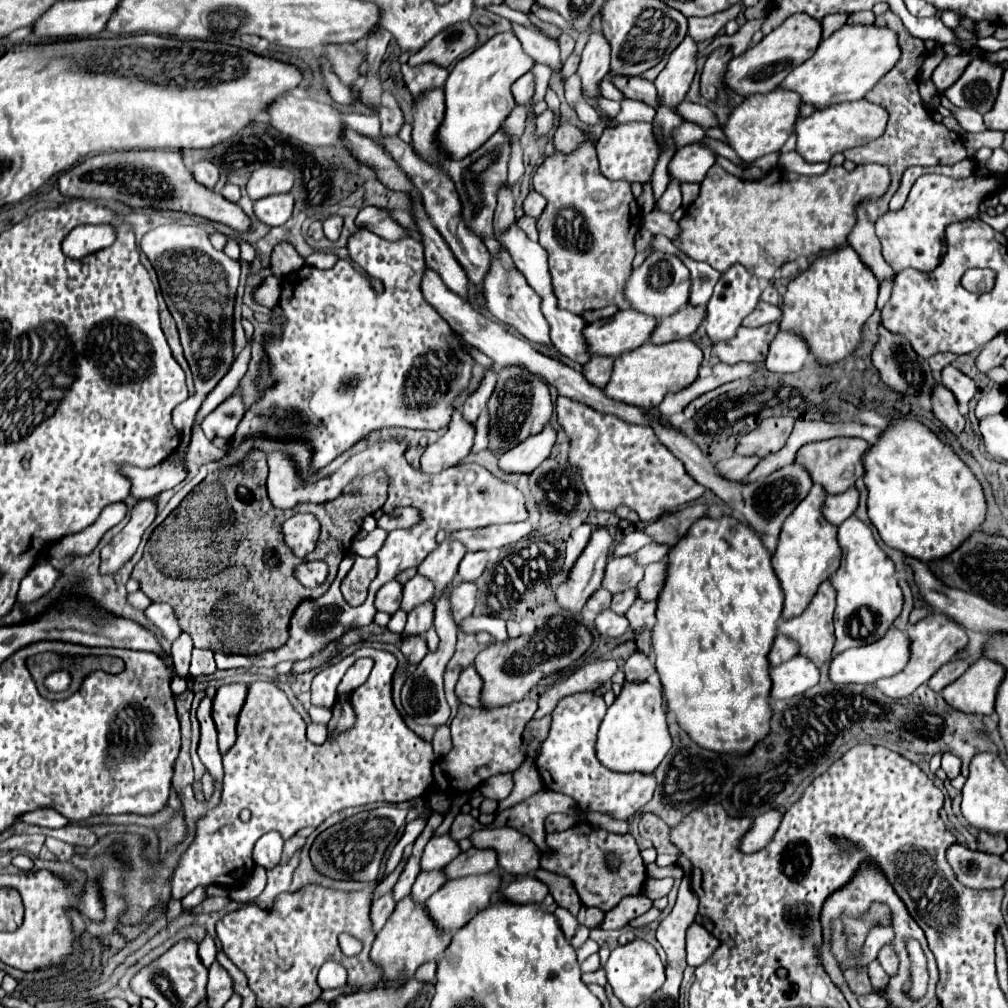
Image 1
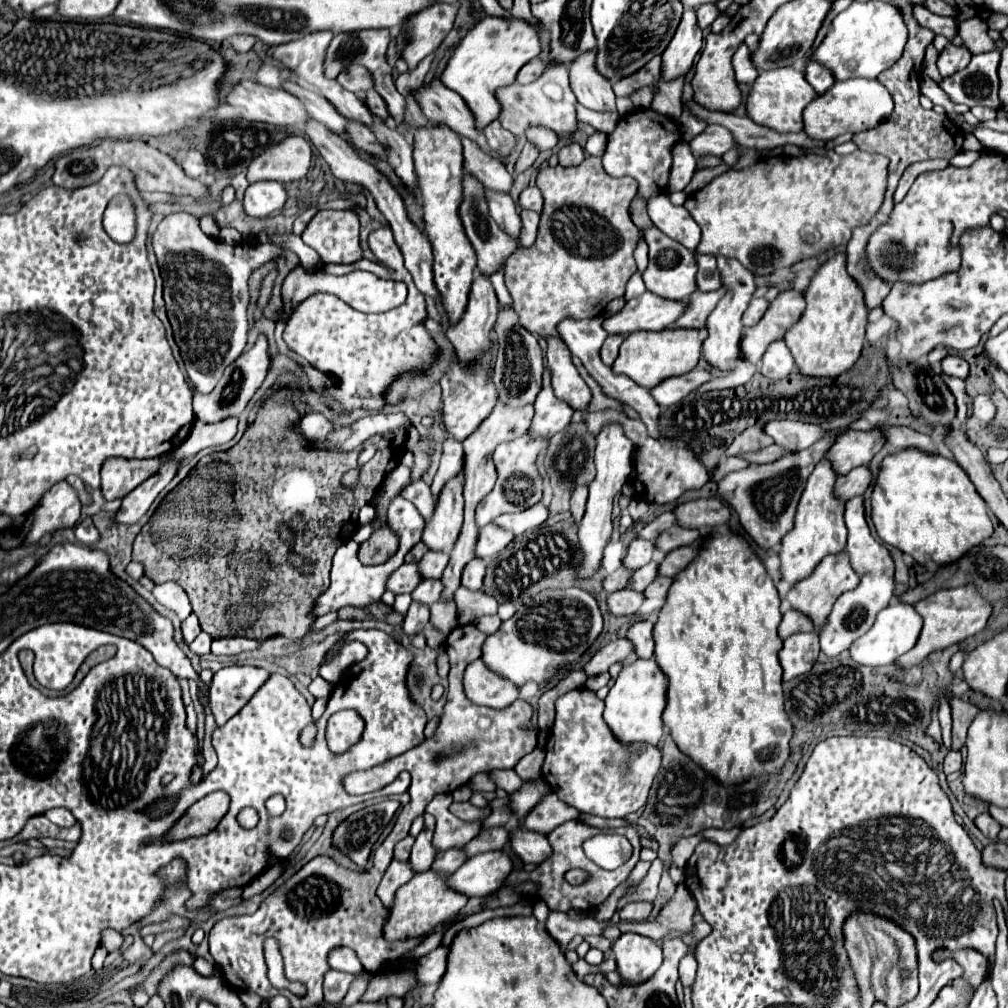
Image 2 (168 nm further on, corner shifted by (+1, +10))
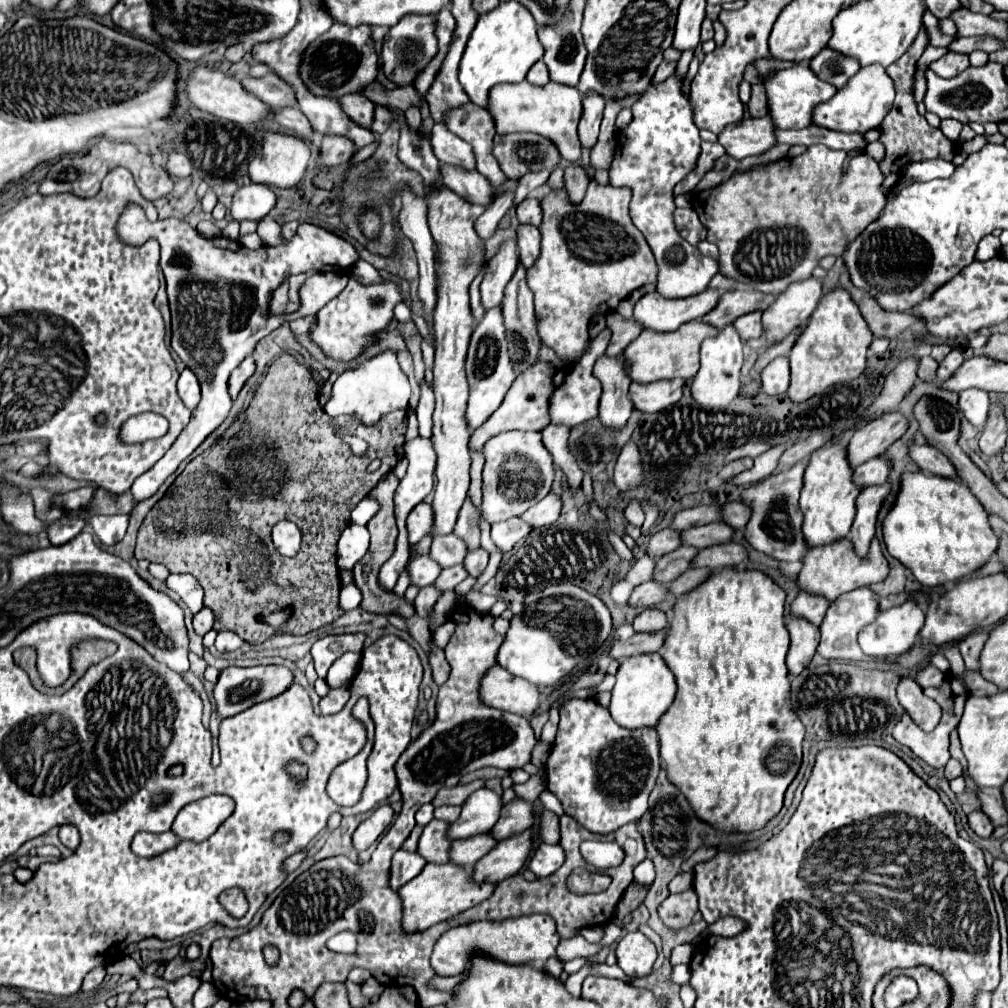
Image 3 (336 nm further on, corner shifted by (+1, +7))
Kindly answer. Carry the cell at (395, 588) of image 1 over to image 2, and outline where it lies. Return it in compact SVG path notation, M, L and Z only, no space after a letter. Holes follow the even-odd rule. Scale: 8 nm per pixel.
M403 563L389 579L387 579L387 589L393 593L413 593L413 589L423 581L419 577L417 563Z

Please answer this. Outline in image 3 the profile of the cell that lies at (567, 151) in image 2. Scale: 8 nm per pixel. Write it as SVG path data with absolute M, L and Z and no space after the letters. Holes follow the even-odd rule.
M563 164L565 170L565 186L569 188L569 198L573 202L581 202L585 196L585 188L589 184L587 168L579 164Z

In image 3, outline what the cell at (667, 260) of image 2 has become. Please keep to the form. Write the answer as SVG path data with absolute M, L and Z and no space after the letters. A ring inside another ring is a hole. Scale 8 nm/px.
M673 74L663 84L649 86L631 106L633 122L619 132L619 144L609 166L609 184L629 186L633 190L629 206L631 220L653 250L659 268L657 292L667 298L689 298L707 290L709 280L719 270L715 260L691 248L691 244L675 232L671 220L671 212L675 210L673 188L693 170L701 148L699 128L693 122L689 98L681 92L681 82L683 78Z

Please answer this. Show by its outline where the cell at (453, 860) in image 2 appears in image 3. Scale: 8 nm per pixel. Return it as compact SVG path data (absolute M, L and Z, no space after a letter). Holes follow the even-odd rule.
M471 836L467 840L455 840L451 844L451 850L449 850L449 860L457 866L473 866L479 858L483 858L497 842L491 840L491 836Z

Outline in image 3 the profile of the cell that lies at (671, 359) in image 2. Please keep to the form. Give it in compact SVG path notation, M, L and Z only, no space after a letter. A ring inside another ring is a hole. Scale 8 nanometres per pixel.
M699 320L695 322L687 322L683 324L679 330L675 332L651 332L651 330L643 330L621 354L627 362L627 376L633 382L645 384L645 382L655 382L655 380L673 380L673 378L681 378L681 380L689 380L697 374L699 370L699 344L709 338L709 336L717 336L717 328L711 328Z

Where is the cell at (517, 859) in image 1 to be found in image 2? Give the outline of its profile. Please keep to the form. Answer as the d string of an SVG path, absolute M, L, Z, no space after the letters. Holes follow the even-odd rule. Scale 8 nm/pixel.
M519 827L511 829L511 849L517 857L521 857L523 863L533 863L533 865L541 865L553 853L545 835L523 831Z

